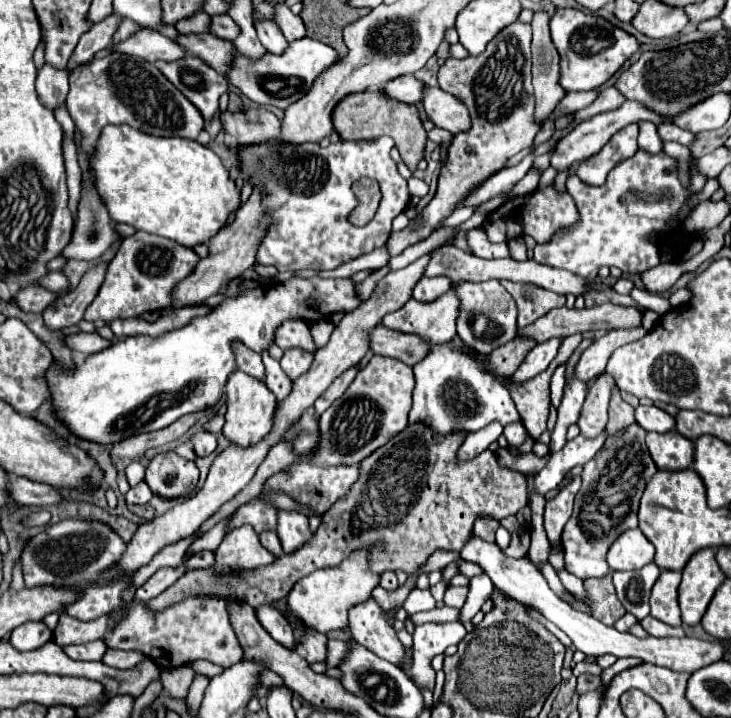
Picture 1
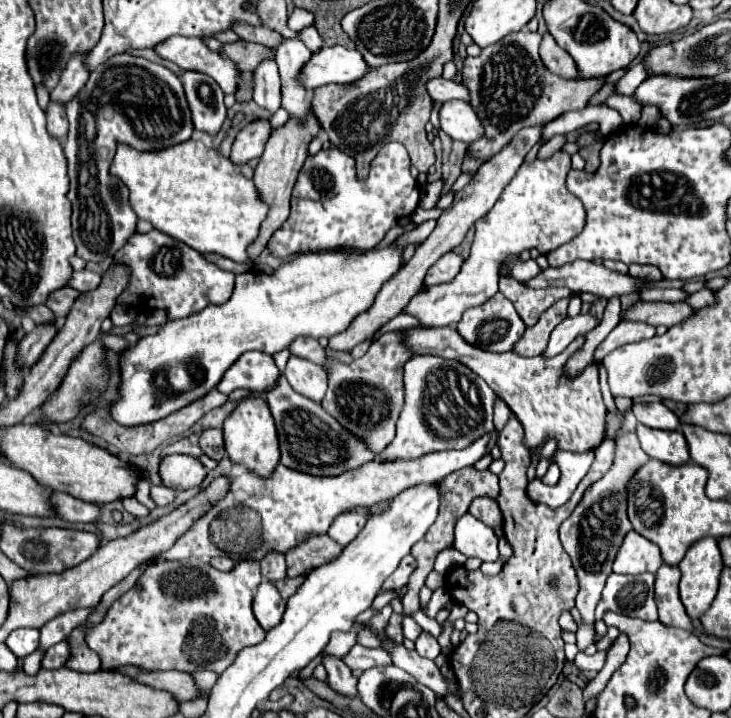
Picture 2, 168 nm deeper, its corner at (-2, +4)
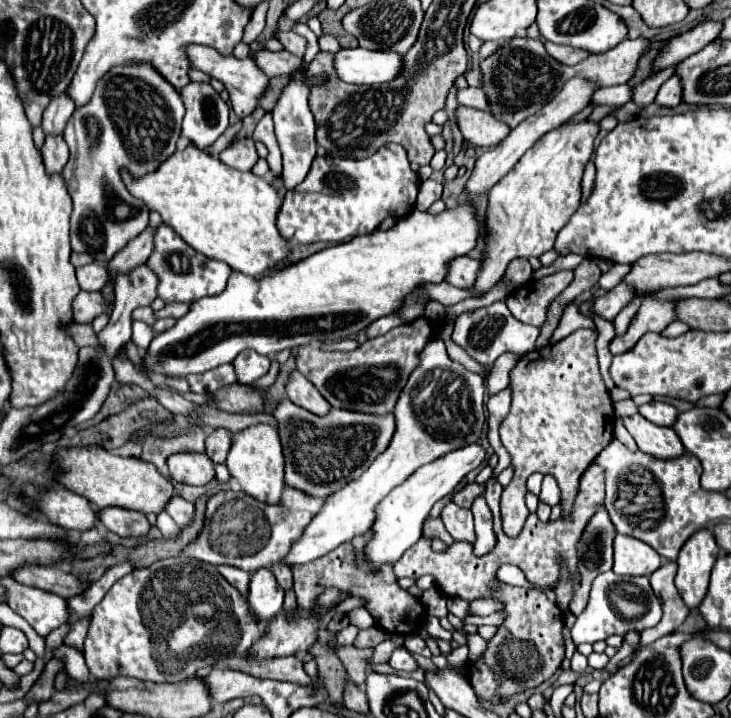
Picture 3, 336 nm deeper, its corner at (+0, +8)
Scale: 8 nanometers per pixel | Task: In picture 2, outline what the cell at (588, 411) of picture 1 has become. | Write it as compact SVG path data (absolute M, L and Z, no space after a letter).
M408 329L408 347L412 353L440 355L444 359L456 359L480 375L490 389L510 407L524 429L524 443L528 449L536 449L542 443L556 439L558 451L584 453L594 451L606 437L606 405L602 401L598 385L598 369L590 363L576 377L566 377L566 361L584 345L584 337L576 337L564 353L556 357L518 357L518 353L492 353L468 345L452 329Z

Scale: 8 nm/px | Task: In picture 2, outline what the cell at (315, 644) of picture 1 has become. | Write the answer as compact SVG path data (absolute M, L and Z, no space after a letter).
M326 657L324 659L324 667L328 671L326 683L334 691L338 691L342 695L348 695L348 697L356 697L358 695L358 689L356 689L356 681L358 679L352 675L348 665L344 665L344 661L334 659L334 657Z

